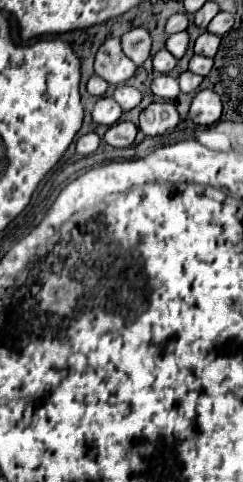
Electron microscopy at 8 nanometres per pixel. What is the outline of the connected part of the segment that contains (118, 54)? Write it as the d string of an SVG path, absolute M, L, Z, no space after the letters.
M110 37L96 53L94 71L102 79L106 79L110 85L120 85L134 75L136 65L122 53L120 39Z

